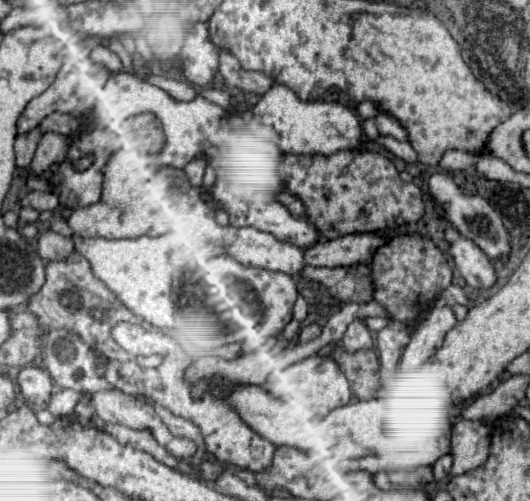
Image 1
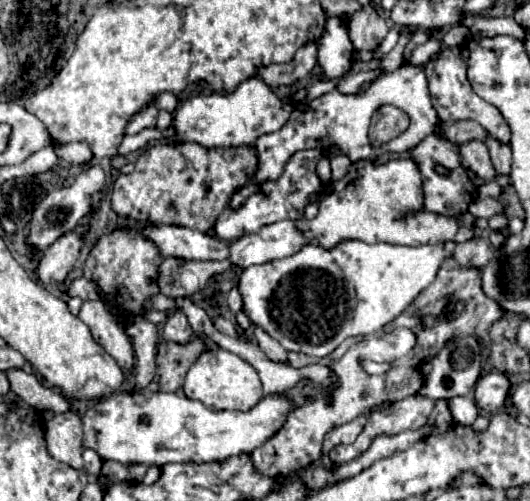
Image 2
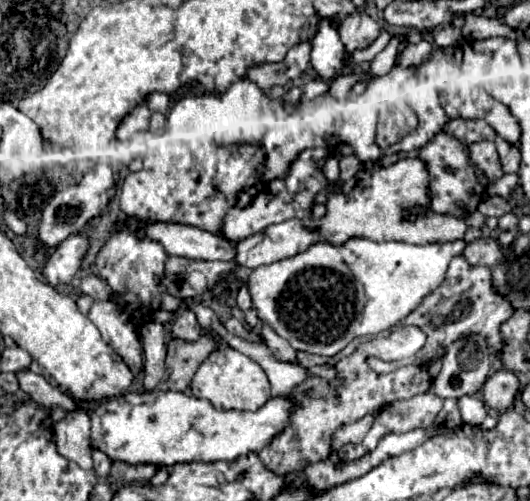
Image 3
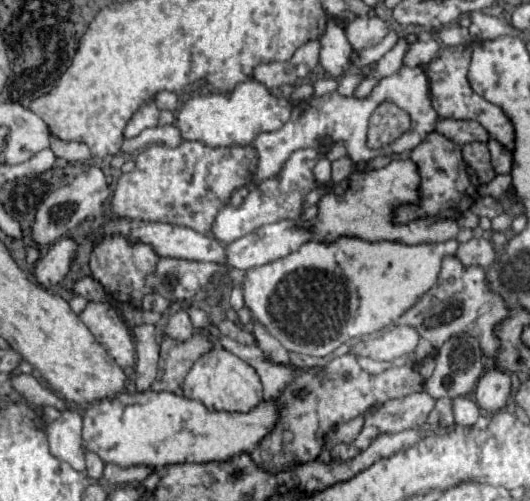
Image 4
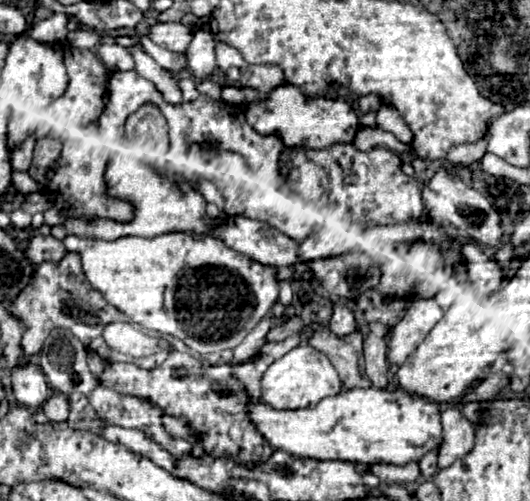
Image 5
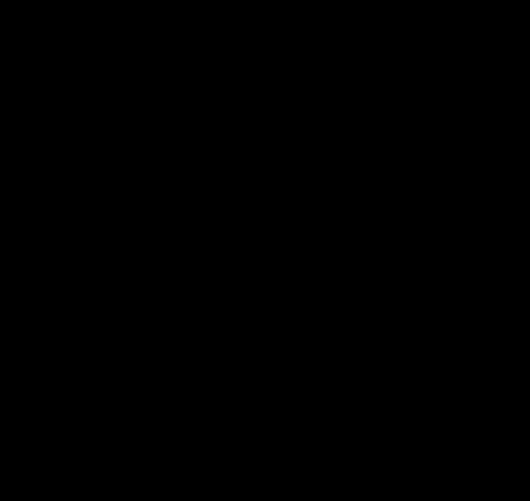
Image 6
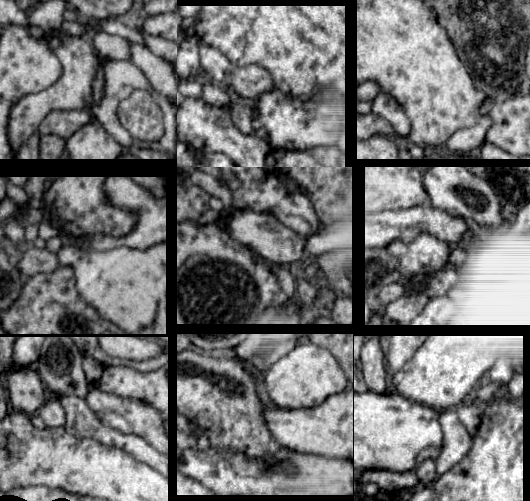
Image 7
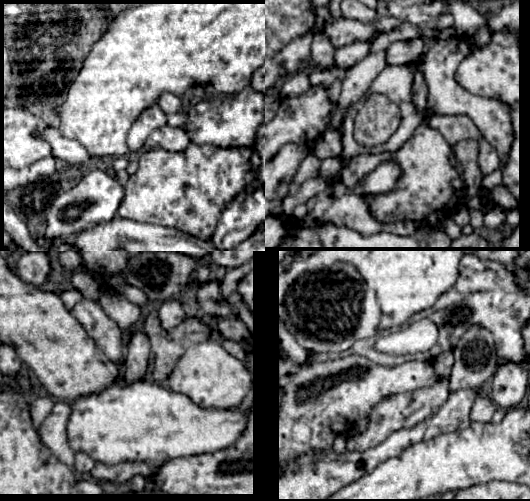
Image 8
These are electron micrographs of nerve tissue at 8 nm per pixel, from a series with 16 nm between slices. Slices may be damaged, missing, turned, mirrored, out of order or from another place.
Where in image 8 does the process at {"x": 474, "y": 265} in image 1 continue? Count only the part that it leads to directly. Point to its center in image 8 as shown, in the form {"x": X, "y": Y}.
{"x": 33, "y": 270}

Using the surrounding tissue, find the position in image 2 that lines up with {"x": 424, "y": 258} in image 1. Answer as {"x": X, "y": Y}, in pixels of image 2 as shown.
{"x": 109, "y": 251}

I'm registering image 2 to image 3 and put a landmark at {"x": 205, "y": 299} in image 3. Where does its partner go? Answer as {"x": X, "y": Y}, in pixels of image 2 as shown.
{"x": 197, "y": 300}

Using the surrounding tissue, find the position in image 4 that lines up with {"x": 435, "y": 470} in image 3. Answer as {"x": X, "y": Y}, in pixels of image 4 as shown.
{"x": 427, "y": 471}

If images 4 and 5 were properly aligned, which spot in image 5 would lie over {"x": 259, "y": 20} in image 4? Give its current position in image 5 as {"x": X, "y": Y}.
{"x": 276, "y": 23}

